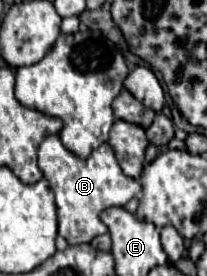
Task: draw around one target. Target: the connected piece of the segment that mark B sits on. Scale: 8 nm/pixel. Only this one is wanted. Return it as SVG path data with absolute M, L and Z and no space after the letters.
M48 135L38 149L38 165L56 195L58 233L68 241L68 245L90 243L96 235L106 233L108 227L98 219L100 213L108 207L126 205L142 189L138 181L122 173L108 143L102 143L98 149L94 149L90 157L80 159L62 145L58 135Z

